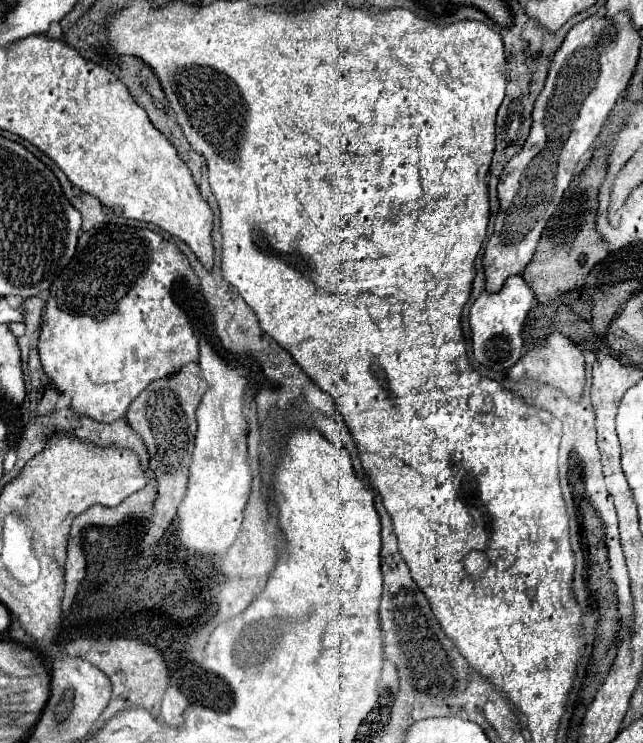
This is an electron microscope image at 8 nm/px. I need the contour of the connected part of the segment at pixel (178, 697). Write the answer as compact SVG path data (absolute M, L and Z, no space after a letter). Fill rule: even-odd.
M170 684L166 688L166 694L162 700L162 710L160 710L162 720L170 726L180 726L182 724L182 712L184 712L186 704L188 704L186 694L176 684Z

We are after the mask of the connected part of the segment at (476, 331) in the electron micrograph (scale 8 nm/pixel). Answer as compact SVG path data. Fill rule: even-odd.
M520 274L510 276L500 292L482 292L476 298L476 302L470 308L470 328L474 356L482 366L504 372L516 364L524 348L524 320L534 300L534 292L528 288Z

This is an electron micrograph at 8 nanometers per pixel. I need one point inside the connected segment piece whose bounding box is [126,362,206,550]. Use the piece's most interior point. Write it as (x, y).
(164, 414)

